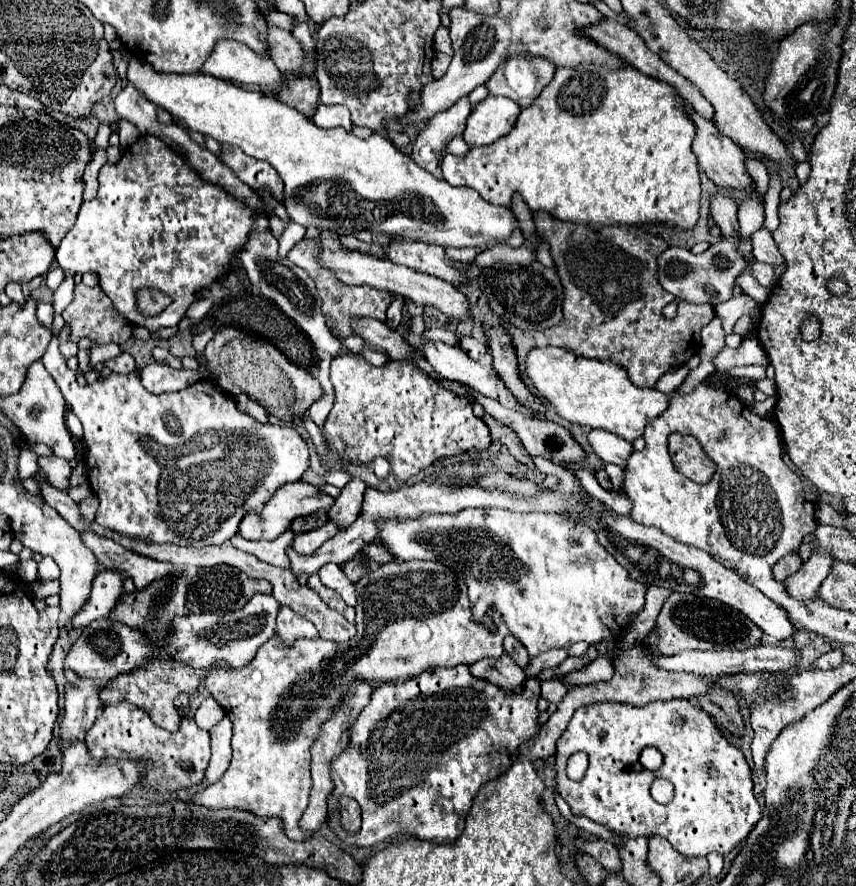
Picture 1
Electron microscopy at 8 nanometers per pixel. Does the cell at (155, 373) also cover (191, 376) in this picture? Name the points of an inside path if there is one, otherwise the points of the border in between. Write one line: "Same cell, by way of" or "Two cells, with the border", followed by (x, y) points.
Same cell, by way of (168, 373), (175, 382), (190, 375)

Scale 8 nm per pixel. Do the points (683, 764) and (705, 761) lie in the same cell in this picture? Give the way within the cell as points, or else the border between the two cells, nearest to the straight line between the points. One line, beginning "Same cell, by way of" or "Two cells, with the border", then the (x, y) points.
Same cell, by way of (694, 765)

